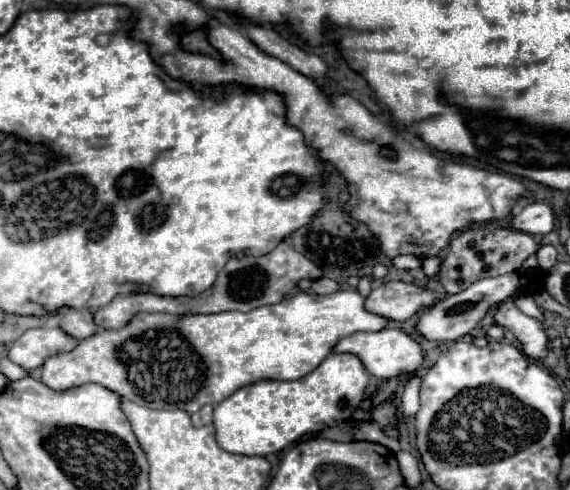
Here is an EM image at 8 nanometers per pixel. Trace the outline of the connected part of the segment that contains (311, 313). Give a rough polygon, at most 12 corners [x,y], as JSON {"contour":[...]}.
{"contour":[[357,289],[273,307],[139,313],[49,357],[53,391],[147,409],[301,379],[379,331]]}

